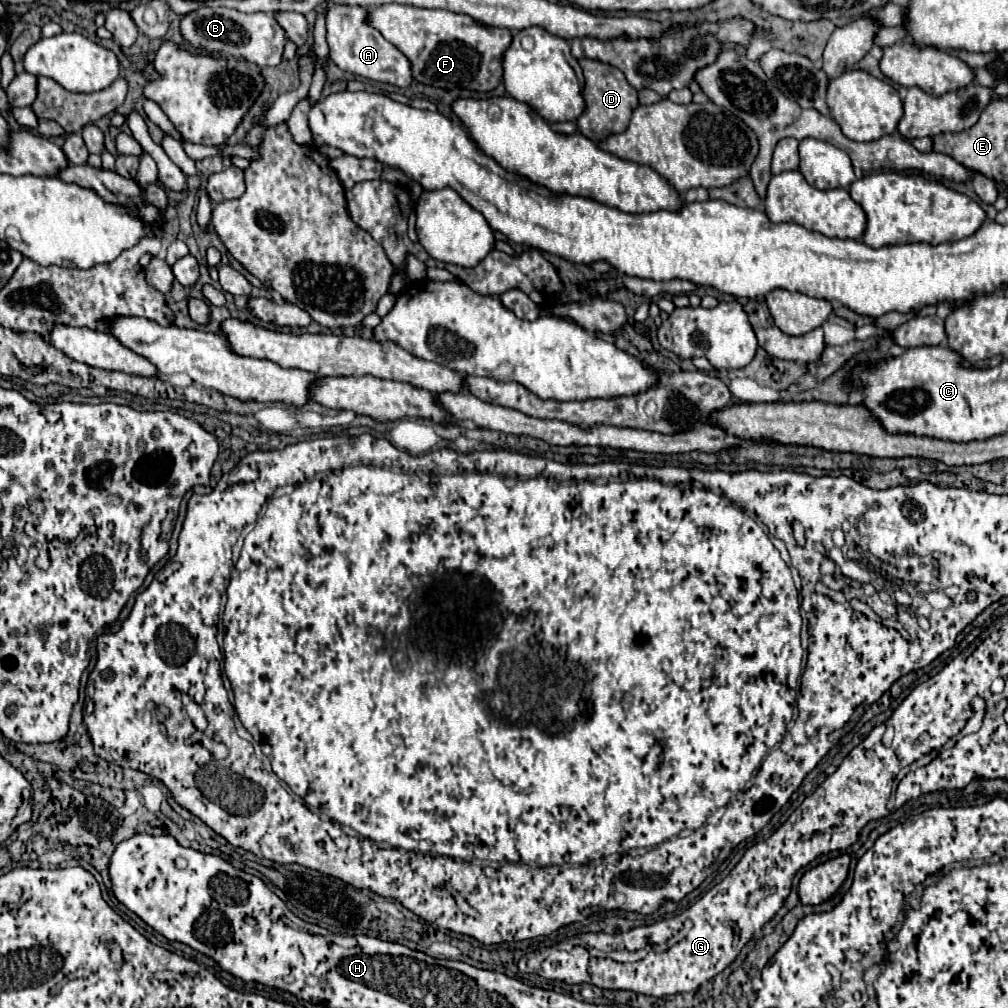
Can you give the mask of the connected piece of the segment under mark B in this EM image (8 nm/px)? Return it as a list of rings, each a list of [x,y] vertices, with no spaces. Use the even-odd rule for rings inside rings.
[[[202,7],[200,11],[188,13],[180,23],[182,35],[200,49],[210,53],[230,53],[234,57],[244,57],[258,67],[280,65],[284,55],[284,45],[288,41],[286,31],[280,27],[274,15],[264,13],[242,13],[230,7]]]

